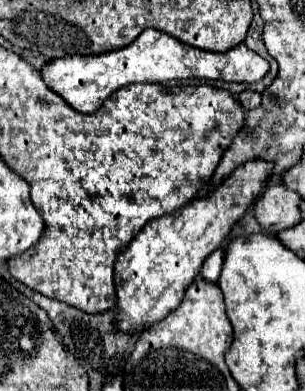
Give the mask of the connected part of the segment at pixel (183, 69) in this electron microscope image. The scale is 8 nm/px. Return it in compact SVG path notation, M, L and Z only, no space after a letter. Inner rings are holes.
M146 29L132 41L128 47L118 51L108 51L100 55L66 55L60 59L48 61L40 75L48 87L62 95L62 99L76 109L78 113L94 113L102 107L106 97L114 93L118 87L128 83L164 83L164 81L178 81L178 79L212 79L212 81L232 81L232 83L256 83L264 79L270 71L270 63L248 49L244 43L234 47L226 53L210 53L204 49L196 49L186 45L166 33L156 29Z

